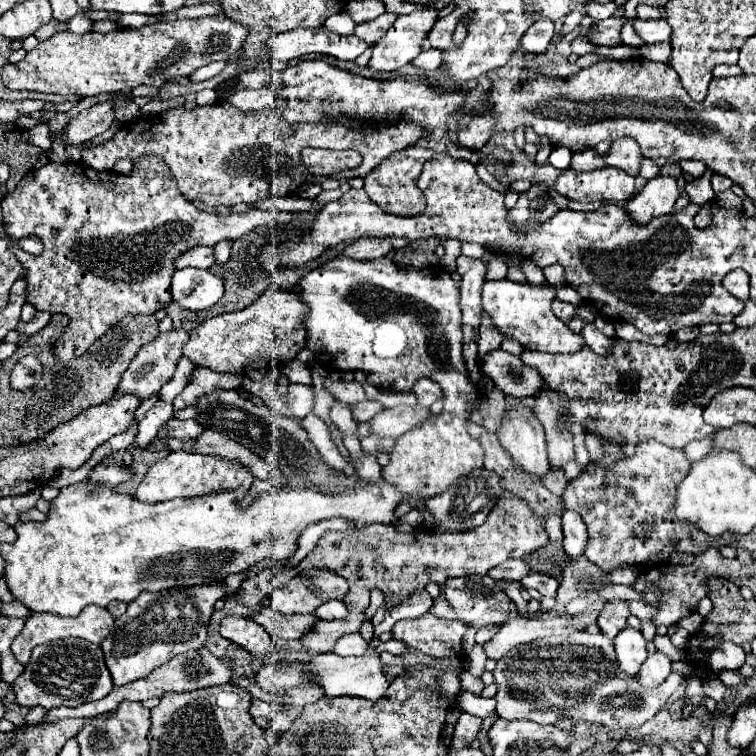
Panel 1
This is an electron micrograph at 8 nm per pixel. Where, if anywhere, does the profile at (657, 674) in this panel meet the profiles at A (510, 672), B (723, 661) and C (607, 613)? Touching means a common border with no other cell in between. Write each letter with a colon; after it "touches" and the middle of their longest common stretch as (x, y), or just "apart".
A: touches (652, 688)
B: apart
C: apart

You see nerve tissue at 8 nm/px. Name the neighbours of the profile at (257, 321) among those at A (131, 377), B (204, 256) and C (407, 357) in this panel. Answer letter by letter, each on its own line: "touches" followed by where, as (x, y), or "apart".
A: touches (185, 343)
B: apart
C: touches (302, 316)

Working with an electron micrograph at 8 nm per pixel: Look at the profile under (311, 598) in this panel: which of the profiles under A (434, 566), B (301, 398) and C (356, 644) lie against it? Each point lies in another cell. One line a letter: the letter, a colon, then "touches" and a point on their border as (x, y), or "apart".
A: touches (343, 578)
B: apart
C: apart

